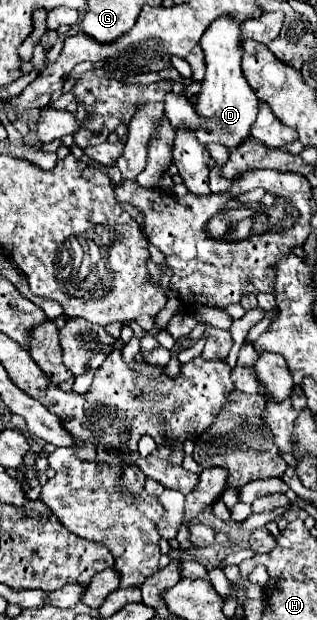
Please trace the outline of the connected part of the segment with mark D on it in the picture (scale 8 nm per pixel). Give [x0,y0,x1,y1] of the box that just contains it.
[193,17,259,147]

